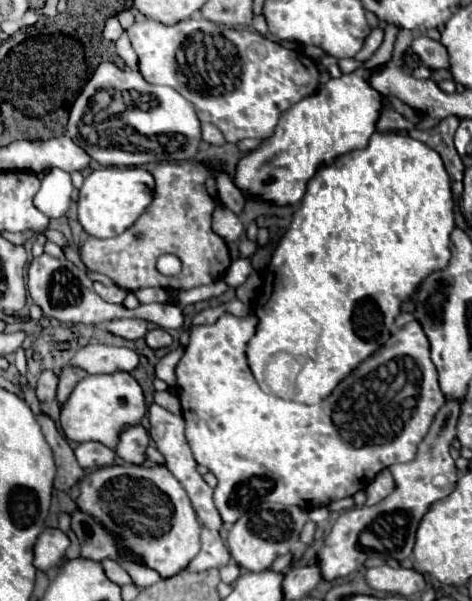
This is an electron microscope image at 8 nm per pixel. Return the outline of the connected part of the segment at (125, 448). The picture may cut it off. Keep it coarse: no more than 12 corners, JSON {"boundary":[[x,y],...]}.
{"boundary":[[133,425],[121,431],[115,451],[127,463],[143,463],[149,435]]}

